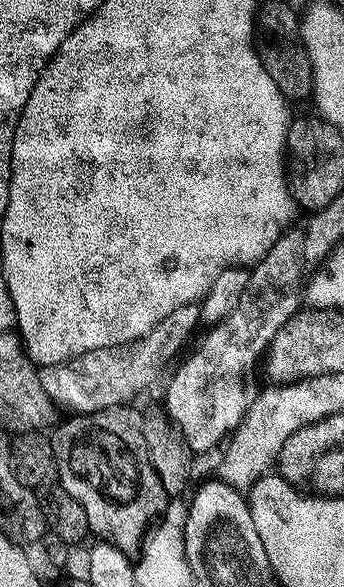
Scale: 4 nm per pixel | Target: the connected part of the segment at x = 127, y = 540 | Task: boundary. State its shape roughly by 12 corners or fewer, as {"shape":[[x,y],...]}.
{"shape":[[63,466],[58,485],[77,500],[88,531],[138,559],[169,497],[158,481],[137,504],[113,508]]}

